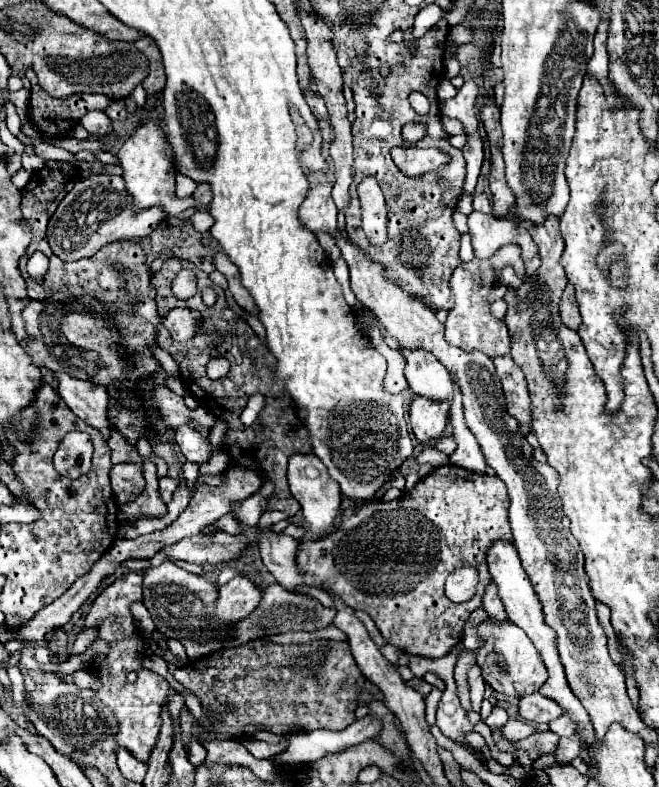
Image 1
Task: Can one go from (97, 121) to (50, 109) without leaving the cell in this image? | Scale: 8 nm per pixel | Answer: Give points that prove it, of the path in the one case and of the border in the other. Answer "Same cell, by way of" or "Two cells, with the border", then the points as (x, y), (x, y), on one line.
Two cells, with the border (78, 123), (79, 121), (81, 121), (83, 117), (85, 117), (87, 113), (90, 113), (91, 111), (104, 111)

